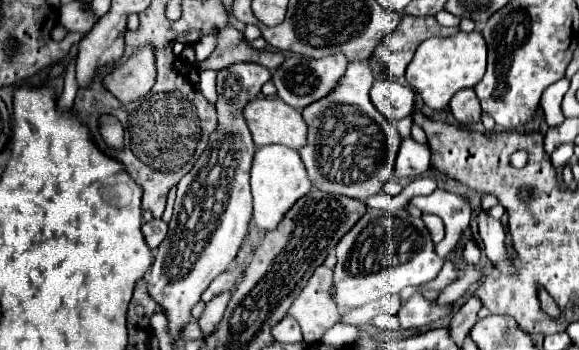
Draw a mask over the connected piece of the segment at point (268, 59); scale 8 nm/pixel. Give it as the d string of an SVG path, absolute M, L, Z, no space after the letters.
M226 26L218 30L220 42L216 50L202 62L196 62L198 70L208 70L208 68L226 68L232 62L256 62L266 66L268 70L276 70L284 62L282 52L268 52L268 50L256 50L250 46L250 42L244 38L242 32L238 32L232 26Z

